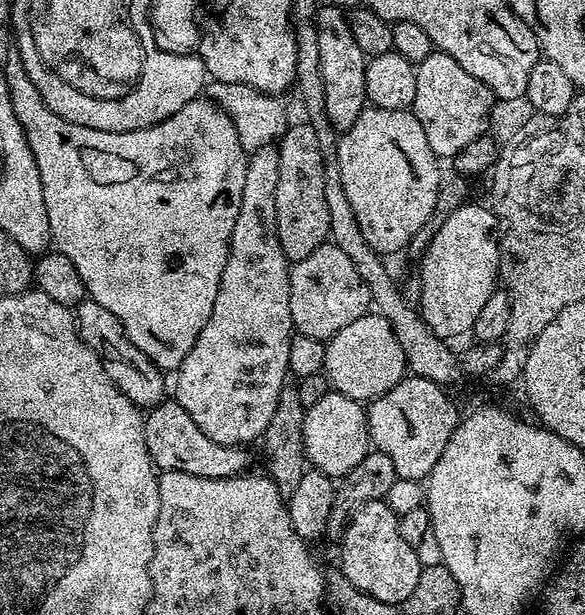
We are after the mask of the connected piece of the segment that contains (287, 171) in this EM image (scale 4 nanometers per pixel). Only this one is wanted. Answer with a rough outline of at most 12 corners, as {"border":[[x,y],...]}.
{"border":[[308,123],[276,141],[276,219],[293,263],[330,236],[320,139]]}

